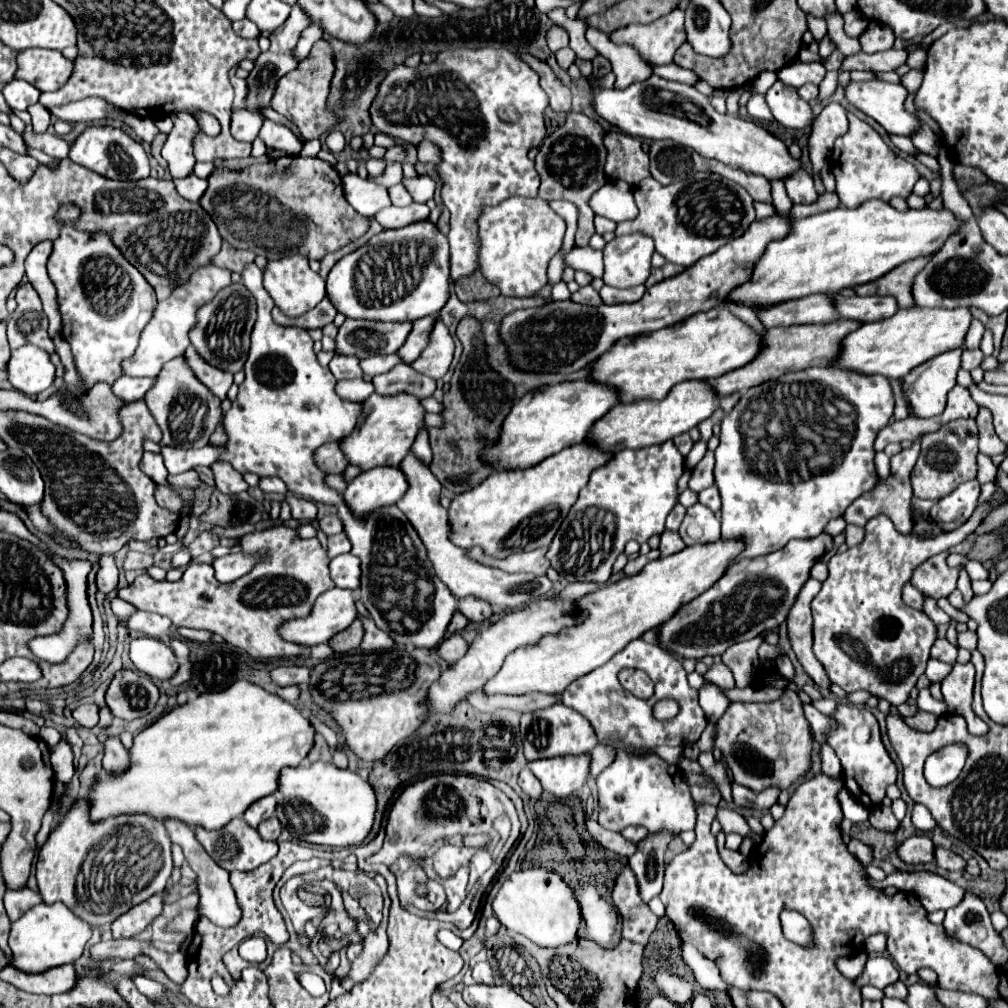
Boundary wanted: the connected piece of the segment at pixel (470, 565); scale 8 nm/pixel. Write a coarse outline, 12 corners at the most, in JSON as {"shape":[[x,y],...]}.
{"shape":[[412,450],[398,508],[456,598],[520,608],[548,596],[548,576],[482,566],[448,540],[440,482]]}

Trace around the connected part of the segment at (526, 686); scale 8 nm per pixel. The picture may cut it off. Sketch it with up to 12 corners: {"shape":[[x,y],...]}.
{"shape":[[738,540],[686,546],[576,600],[488,694],[562,694],[706,592]]}

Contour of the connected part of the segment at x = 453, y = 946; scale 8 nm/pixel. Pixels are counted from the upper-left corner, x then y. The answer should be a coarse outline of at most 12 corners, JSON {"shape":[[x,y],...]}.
{"shape":[[440,930],[438,940],[450,948],[460,950],[462,938],[450,930]]}

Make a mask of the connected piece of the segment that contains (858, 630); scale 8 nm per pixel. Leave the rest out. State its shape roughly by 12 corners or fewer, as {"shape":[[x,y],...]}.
{"shape":[[888,516],[828,562],[812,600],[814,654],[846,692],[904,704],[936,626],[902,588],[960,544]]}

